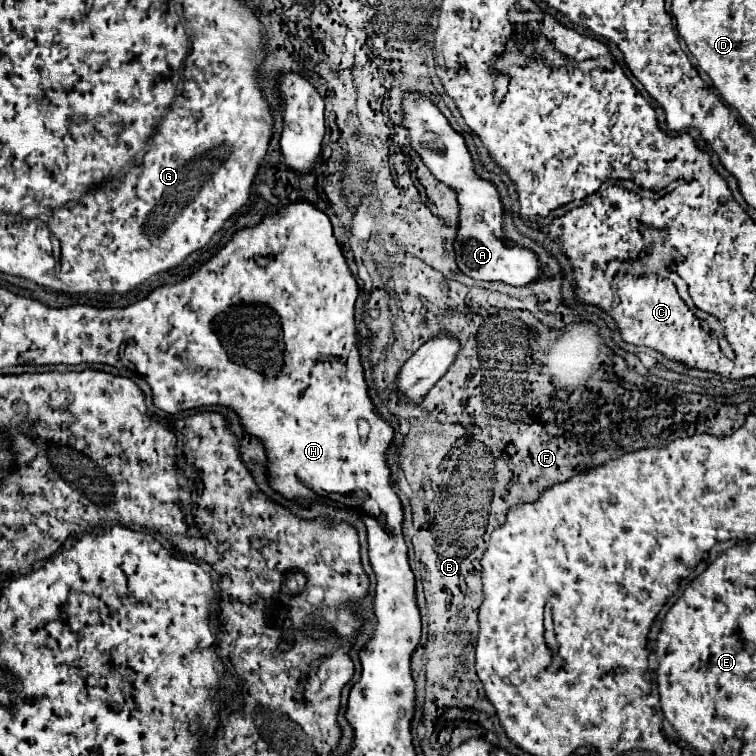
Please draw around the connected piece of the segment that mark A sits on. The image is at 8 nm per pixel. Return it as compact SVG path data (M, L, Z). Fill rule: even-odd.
M405 94L403 98L405 126L411 130L411 146L421 160L433 172L433 176L457 190L459 200L459 234L455 240L459 270L475 280L507 282L511 286L525 286L543 276L543 266L531 248L517 246L503 232L503 204L497 186L483 180L475 172L473 156L465 144L465 138L451 128L447 118L437 110L433 102L417 94Z

